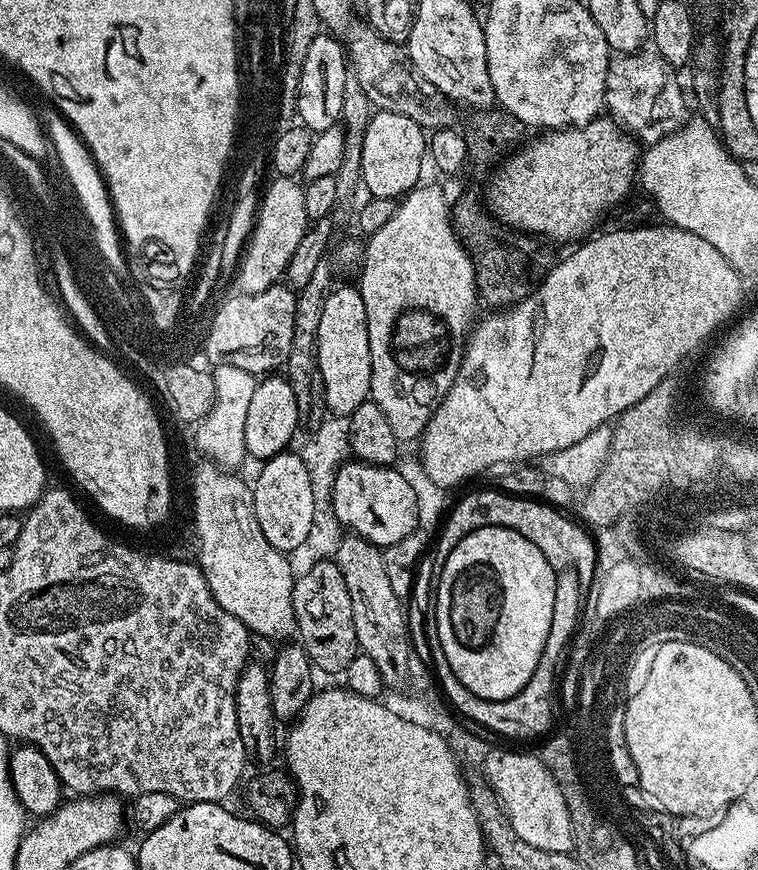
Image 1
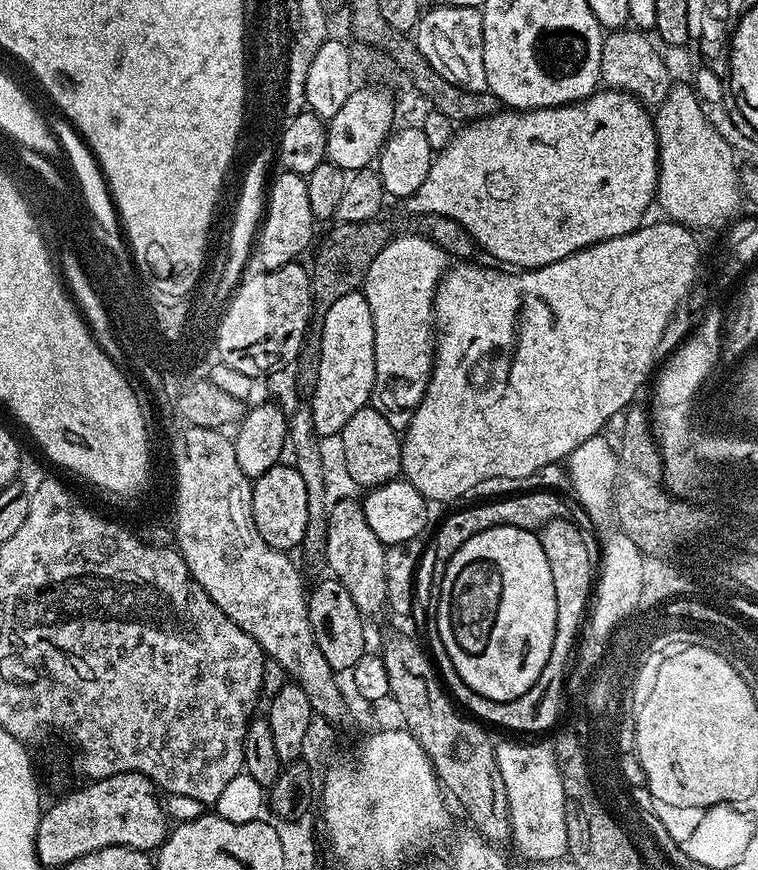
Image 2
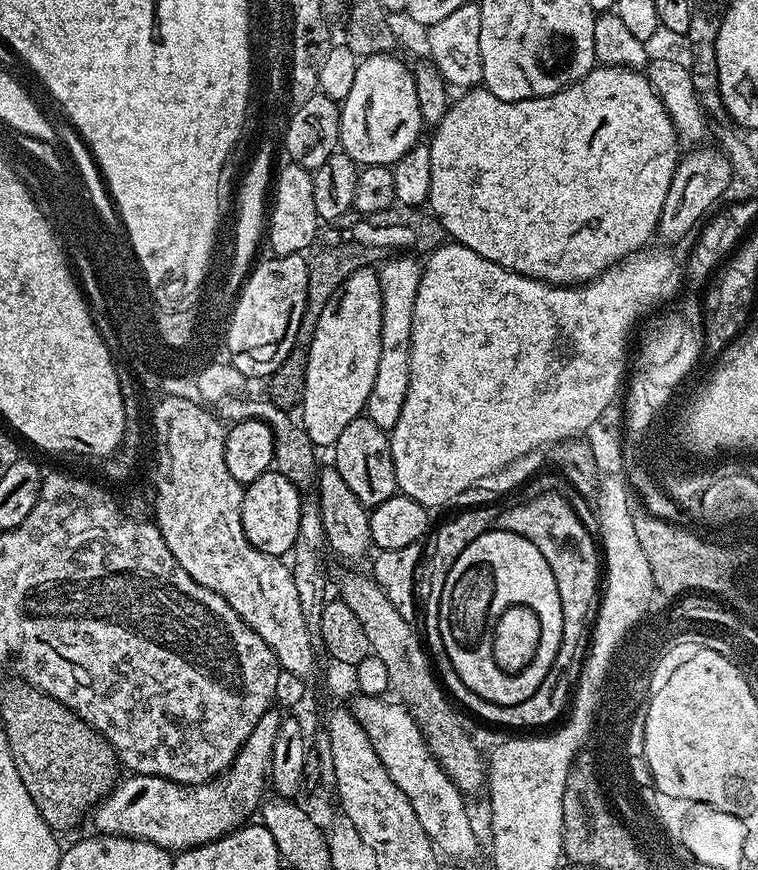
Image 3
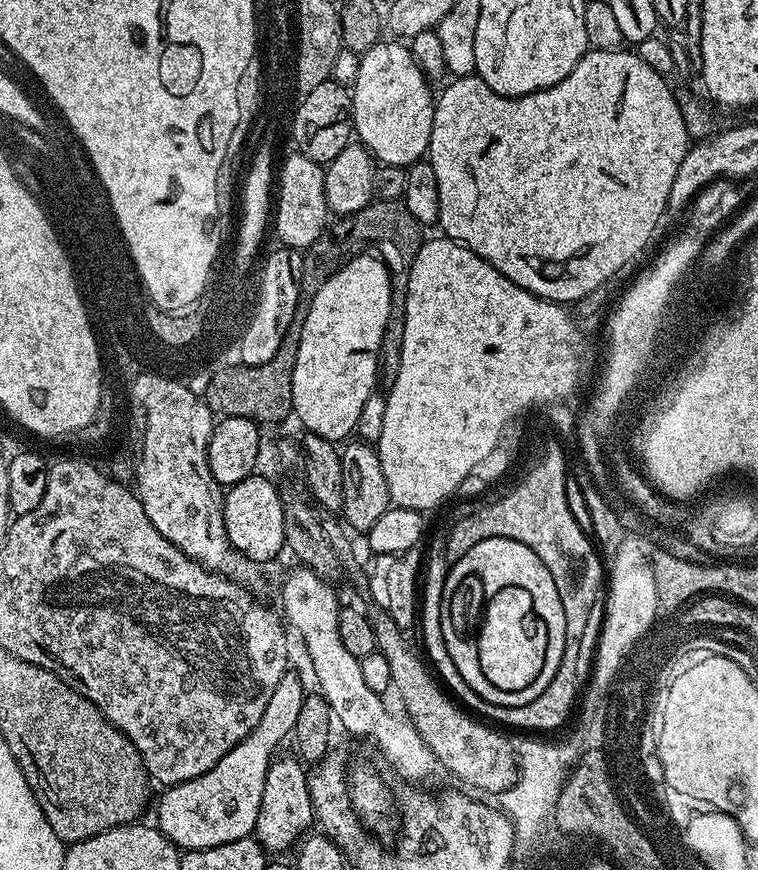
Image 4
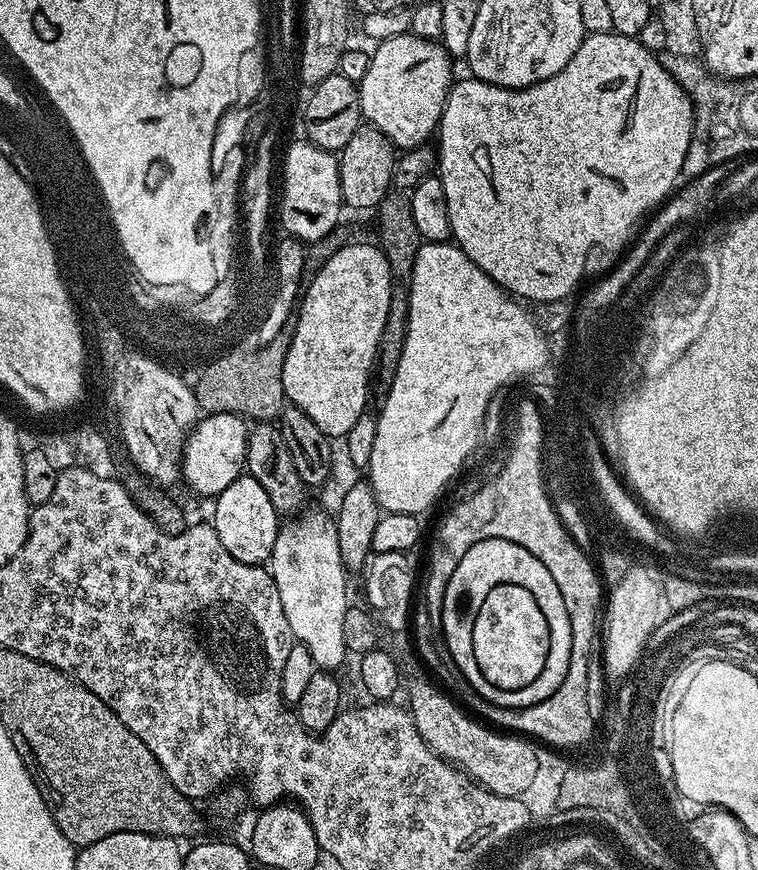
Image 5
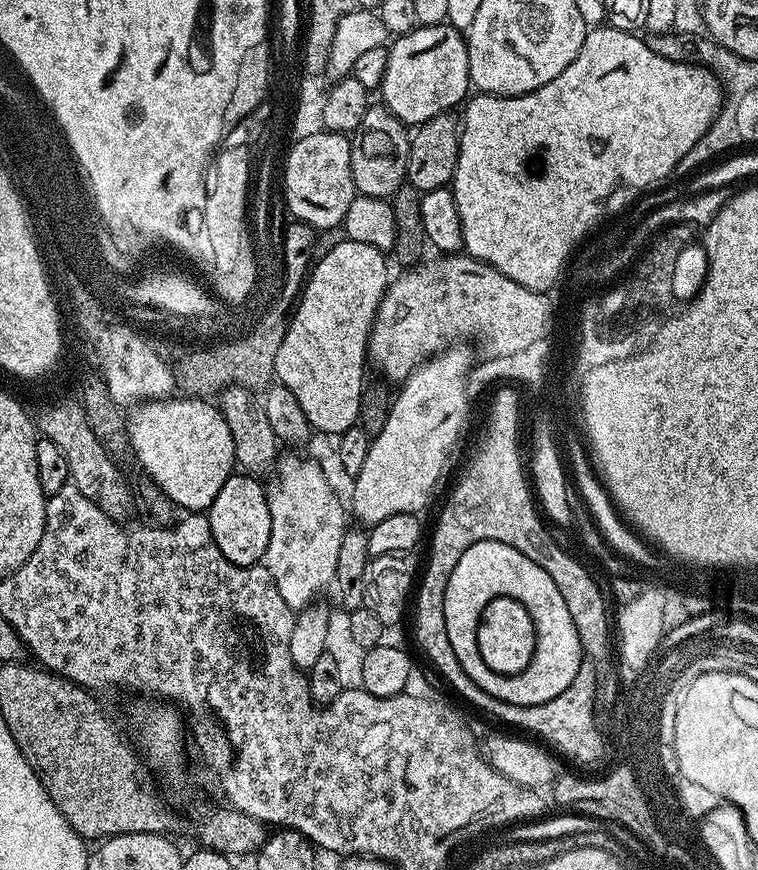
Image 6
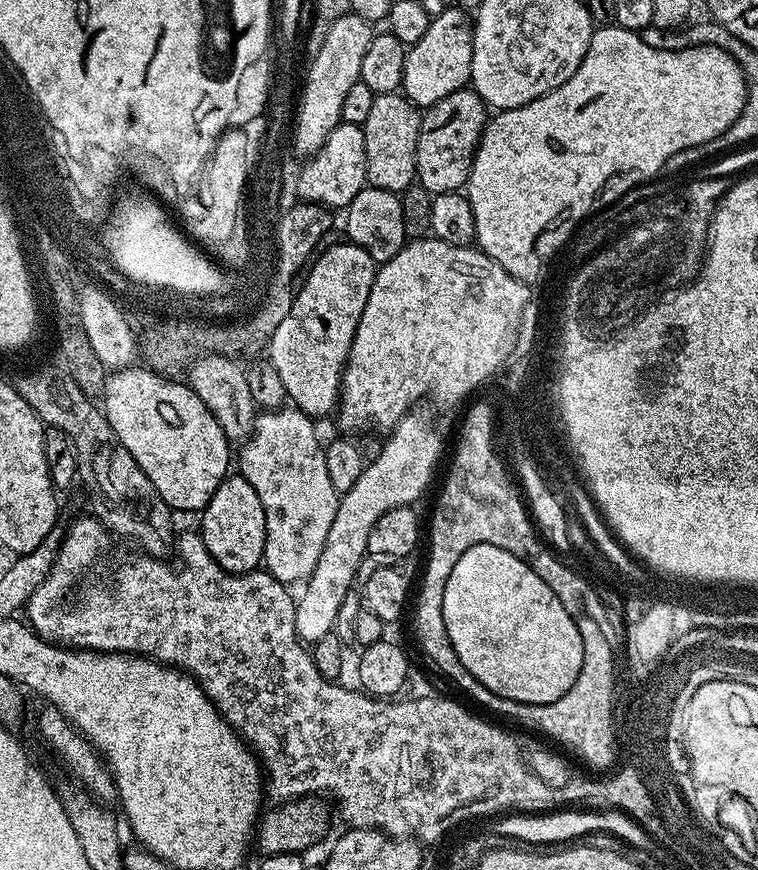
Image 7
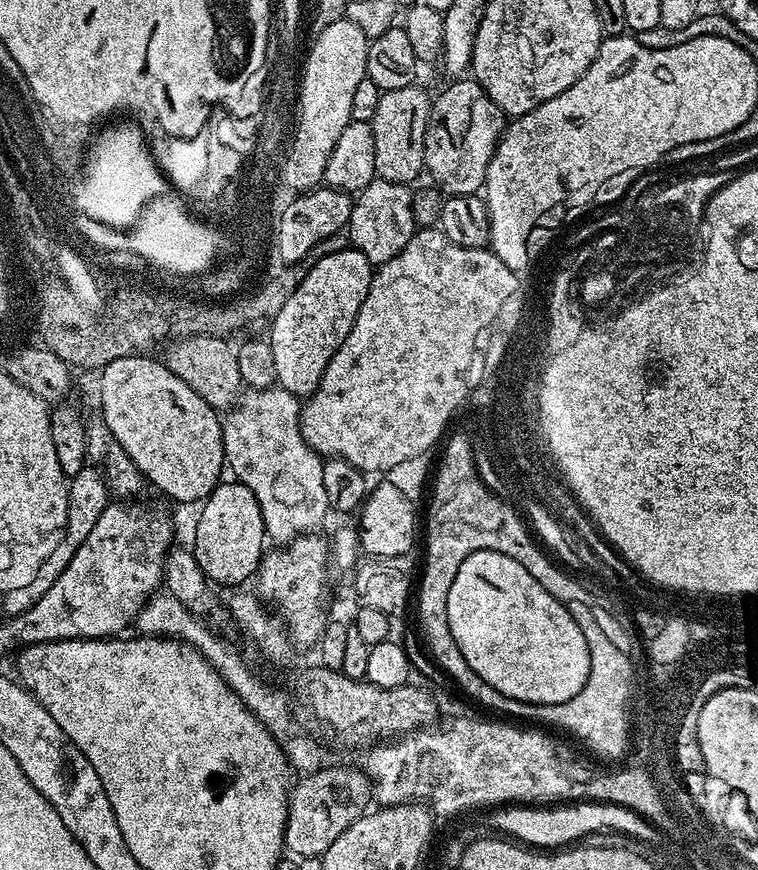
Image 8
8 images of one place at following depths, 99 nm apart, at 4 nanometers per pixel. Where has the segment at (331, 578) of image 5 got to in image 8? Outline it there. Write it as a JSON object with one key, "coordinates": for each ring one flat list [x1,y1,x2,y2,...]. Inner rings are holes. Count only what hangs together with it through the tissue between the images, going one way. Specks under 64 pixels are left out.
{"coordinates":[[273,386,261,392,245,391,238,403,223,417,224,463,227,471,233,472,239,483,246,485,254,494,264,519,264,535,273,545,283,546,294,542,299,536,315,533,316,528,330,509,326,502,326,490,322,483,324,460,302,438,300,429,301,397,290,394,290,390]]}

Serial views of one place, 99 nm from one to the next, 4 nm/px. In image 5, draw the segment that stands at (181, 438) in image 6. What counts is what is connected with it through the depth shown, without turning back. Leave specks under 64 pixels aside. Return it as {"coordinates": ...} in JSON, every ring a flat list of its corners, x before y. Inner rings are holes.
{"coordinates":[[207,413,196,421,184,440,184,456,180,460,183,483,189,484,200,496,215,498,246,472,249,425,243,415]]}

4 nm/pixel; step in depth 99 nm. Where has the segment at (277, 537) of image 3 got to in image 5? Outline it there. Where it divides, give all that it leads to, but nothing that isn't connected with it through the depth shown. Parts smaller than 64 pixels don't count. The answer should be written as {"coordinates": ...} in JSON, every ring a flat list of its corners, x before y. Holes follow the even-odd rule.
{"coordinates":[[247,474,239,476,230,482,230,486,226,486,226,490,222,490,220,496,215,497,214,504,216,509,212,512,210,523,222,546,226,546,226,550,230,550,230,554,243,564,260,566,271,561,282,520,277,516,266,490,258,486,256,479]]}

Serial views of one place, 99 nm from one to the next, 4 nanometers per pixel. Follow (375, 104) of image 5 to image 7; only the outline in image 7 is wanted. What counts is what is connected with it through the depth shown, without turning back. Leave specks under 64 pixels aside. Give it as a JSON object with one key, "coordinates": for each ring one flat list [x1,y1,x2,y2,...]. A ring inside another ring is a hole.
{"coordinates":[[459,6,431,17,426,34,404,54,403,95,413,104,427,110,446,95,463,89,472,78,472,30,469,13]]}

